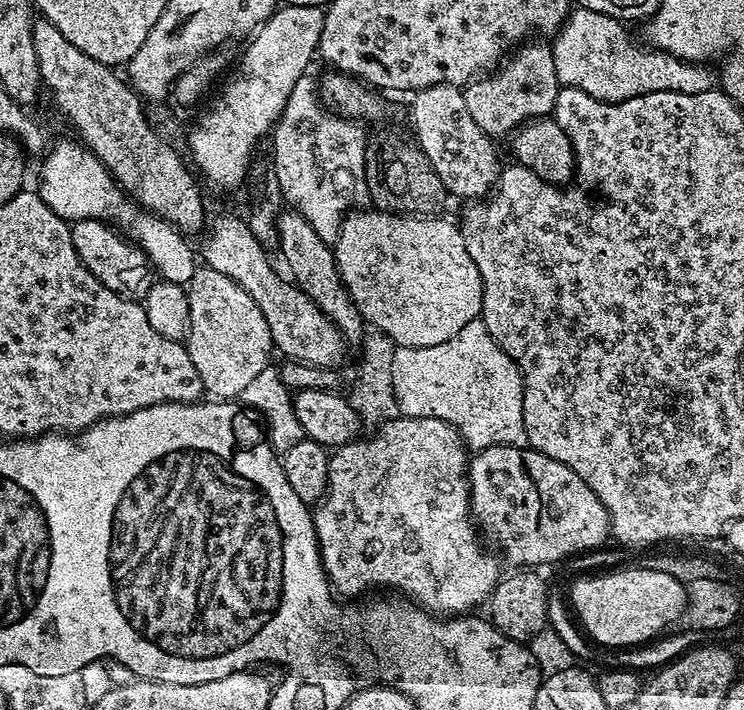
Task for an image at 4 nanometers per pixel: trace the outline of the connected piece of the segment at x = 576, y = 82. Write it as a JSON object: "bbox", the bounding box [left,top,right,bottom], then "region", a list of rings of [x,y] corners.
{"bbox":[552,7,714,101],"region":[[[577,7],[569,13],[568,21],[557,32],[552,42],[554,68],[557,71],[561,87],[582,90],[600,101],[625,101],[626,98],[638,97],[646,93],[680,92],[704,93],[713,87],[714,80],[707,65],[692,64],[687,60],[662,52],[659,49],[638,48],[631,40],[625,23],[598,11]]]}

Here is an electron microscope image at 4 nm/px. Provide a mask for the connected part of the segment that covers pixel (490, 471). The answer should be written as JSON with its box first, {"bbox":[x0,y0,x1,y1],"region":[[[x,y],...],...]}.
{"bbox":[468,444,612,566],"region":[[[499,444],[479,449],[468,466],[468,497],[472,499],[472,518],[483,539],[489,545],[497,544],[501,552],[499,555],[505,561],[508,559],[516,564],[512,566],[556,564],[575,552],[600,548],[610,540],[612,523],[598,494],[594,494],[594,490],[590,490],[590,486],[586,486],[586,482],[574,474],[574,470],[527,446],[515,448],[509,444]]]}

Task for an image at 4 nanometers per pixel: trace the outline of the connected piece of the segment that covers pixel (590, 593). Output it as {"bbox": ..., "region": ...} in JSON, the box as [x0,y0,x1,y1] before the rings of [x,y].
{"bbox":[570,566,687,650],"region":[[[639,566],[608,572],[605,576],[588,576],[573,586],[570,599],[575,619],[582,625],[583,631],[593,641],[596,639],[611,650],[624,650],[657,639],[667,629],[664,628],[667,624],[675,620],[677,623],[683,617],[687,603],[685,585],[670,574]]]}

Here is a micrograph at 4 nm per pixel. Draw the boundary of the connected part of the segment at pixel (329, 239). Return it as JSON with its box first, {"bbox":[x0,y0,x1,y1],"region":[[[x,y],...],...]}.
{"bbox":[270,74,369,246],"region":[[[305,74],[298,78],[270,133],[270,159],[285,205],[302,214],[314,226],[318,238],[330,246],[336,243],[345,215],[369,203],[364,177],[366,132],[360,128],[363,127],[357,121],[329,110],[320,99],[317,81]]]}

